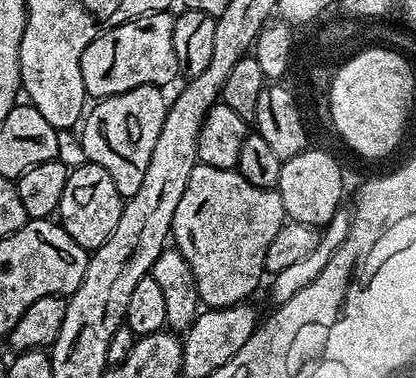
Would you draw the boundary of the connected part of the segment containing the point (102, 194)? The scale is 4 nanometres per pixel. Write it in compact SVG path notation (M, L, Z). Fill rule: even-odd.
M86 160L81 166L70 169L67 184L63 184L63 196L59 196L56 217L75 244L92 252L107 241L111 232L115 232L122 205L123 199L115 188L115 180L111 180L111 176L107 176L107 171L99 168L99 164Z

